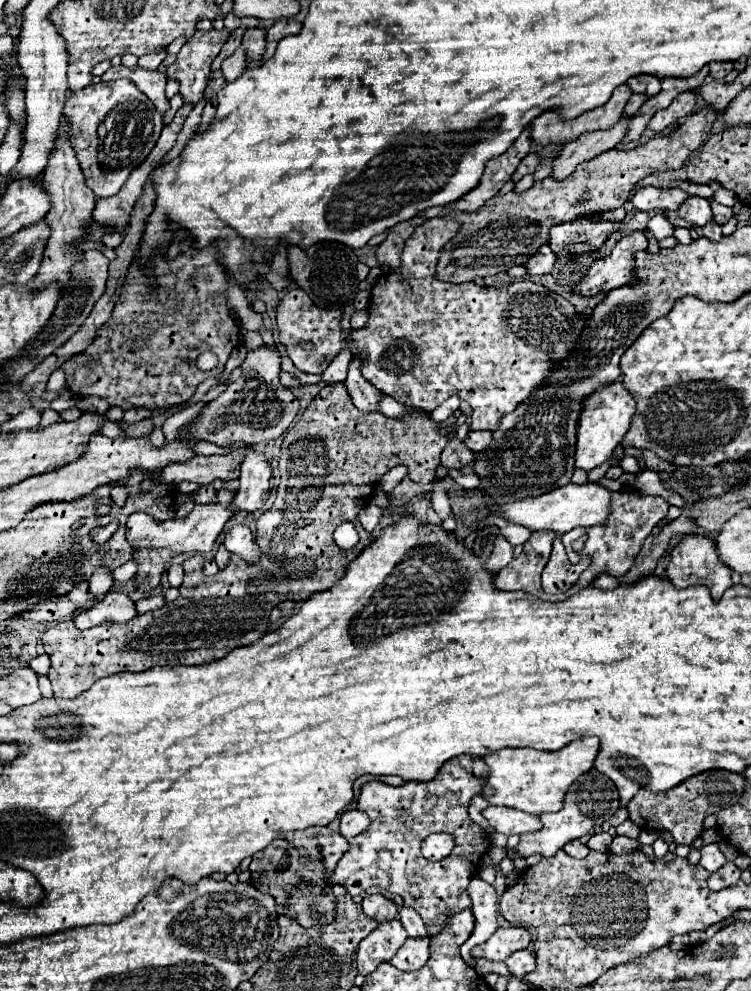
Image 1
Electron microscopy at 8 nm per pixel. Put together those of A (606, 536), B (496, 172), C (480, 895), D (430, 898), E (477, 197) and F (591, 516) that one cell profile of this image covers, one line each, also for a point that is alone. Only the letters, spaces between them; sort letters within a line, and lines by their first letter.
A
B E
C
D
F

